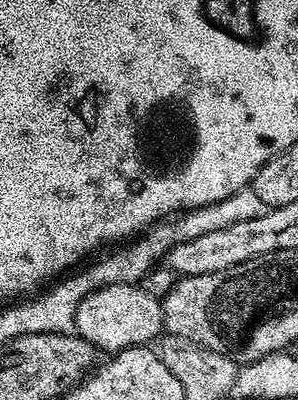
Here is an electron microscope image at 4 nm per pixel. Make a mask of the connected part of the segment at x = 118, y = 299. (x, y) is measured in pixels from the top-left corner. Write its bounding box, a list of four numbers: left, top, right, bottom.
[76,284,164,352]

